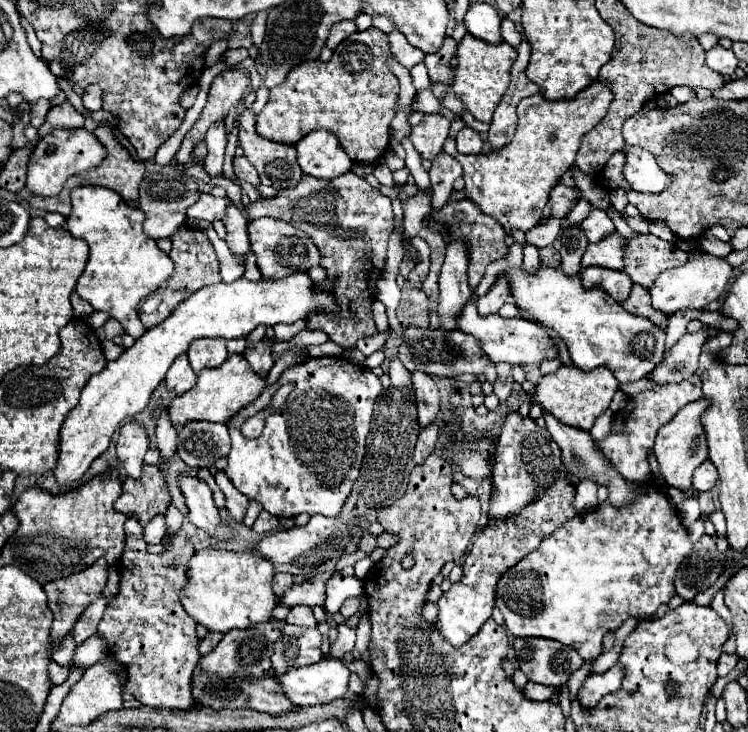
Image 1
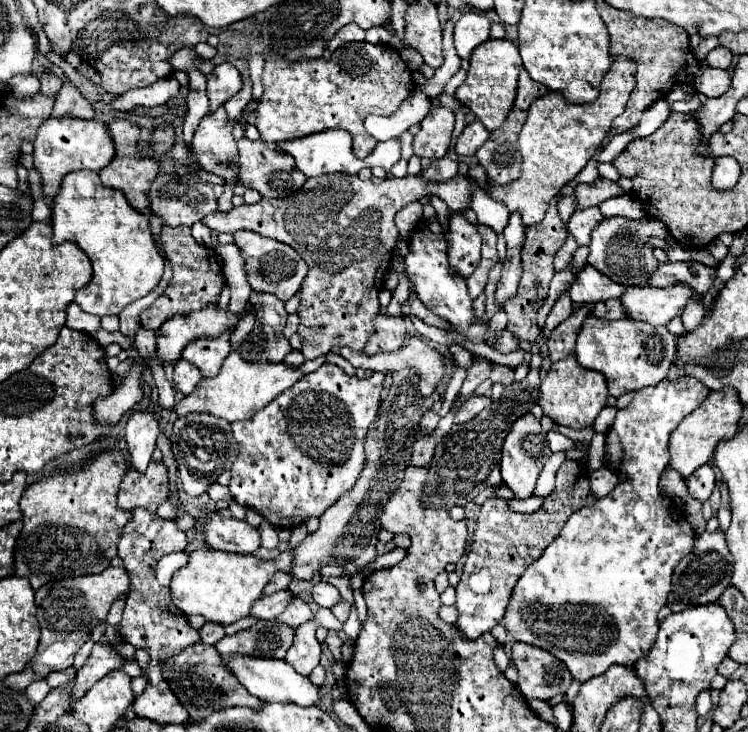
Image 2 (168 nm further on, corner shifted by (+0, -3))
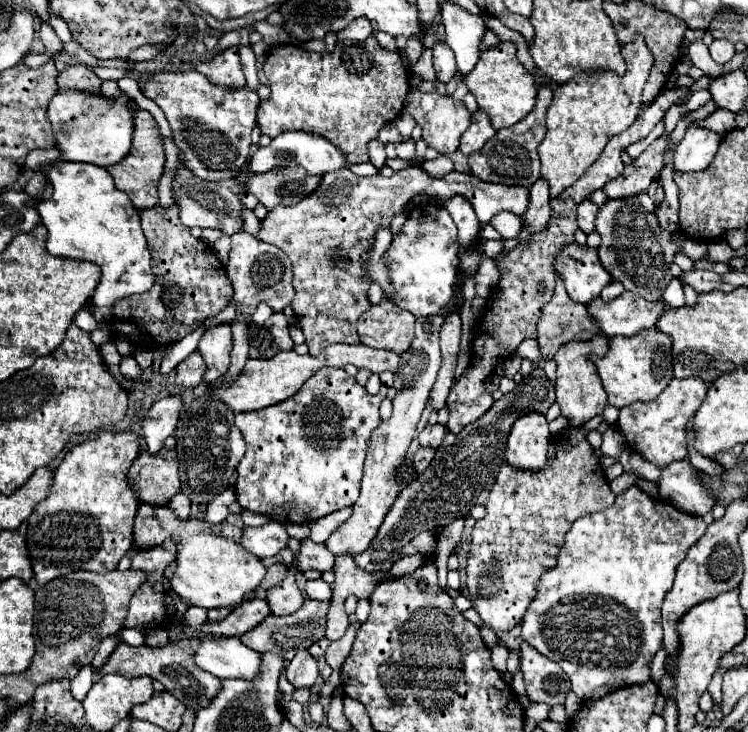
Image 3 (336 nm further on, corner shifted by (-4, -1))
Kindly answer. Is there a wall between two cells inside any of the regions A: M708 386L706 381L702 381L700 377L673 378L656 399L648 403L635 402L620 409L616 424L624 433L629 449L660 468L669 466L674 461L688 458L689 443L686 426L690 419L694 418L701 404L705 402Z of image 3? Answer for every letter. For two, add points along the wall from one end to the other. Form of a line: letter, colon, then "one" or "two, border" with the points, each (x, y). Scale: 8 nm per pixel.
A: one

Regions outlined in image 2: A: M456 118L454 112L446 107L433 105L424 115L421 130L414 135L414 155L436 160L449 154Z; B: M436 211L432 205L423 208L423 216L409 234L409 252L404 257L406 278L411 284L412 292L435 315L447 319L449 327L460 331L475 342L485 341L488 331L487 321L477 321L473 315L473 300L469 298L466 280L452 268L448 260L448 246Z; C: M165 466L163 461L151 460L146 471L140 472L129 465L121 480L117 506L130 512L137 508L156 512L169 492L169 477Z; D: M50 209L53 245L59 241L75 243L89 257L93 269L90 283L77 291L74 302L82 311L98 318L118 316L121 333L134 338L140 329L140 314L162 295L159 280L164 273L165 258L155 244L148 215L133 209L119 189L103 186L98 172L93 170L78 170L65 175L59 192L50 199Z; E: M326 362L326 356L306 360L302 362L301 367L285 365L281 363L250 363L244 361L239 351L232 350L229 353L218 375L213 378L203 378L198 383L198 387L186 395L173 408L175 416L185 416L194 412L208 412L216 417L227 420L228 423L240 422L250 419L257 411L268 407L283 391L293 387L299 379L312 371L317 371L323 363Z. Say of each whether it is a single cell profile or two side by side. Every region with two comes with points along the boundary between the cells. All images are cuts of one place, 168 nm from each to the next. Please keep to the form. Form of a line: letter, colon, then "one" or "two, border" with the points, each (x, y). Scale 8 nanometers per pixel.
A: one
B: one
C: one
D: two, border (159, 281), (146, 294), (131, 301), (119, 315)
E: one

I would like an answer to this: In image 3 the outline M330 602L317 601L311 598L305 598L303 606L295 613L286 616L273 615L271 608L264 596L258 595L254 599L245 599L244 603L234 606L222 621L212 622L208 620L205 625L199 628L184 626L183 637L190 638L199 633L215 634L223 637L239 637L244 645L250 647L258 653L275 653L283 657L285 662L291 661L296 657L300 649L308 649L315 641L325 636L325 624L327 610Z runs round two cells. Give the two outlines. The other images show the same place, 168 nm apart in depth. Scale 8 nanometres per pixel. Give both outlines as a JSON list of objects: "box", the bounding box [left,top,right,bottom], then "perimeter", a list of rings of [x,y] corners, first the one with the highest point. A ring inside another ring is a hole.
[{"box":[183,595,272,638],"perimeter":[[[258,595],[254,599],[245,599],[244,603],[240,603],[239,606],[234,606],[233,611],[230,611],[222,621],[208,620],[199,628],[184,626],[183,637],[190,638],[199,633],[211,633],[216,636],[241,638],[243,633],[257,627],[269,615],[272,613],[266,598]]]},{"box":[240,597,330,662],"perimeter":[[[307,597],[303,606],[295,613],[286,616],[269,615],[257,627],[243,633],[240,640],[258,653],[275,653],[283,657],[285,662],[291,661],[300,649],[308,649],[315,641],[325,636],[326,616],[329,607],[330,602],[317,601]]]}]

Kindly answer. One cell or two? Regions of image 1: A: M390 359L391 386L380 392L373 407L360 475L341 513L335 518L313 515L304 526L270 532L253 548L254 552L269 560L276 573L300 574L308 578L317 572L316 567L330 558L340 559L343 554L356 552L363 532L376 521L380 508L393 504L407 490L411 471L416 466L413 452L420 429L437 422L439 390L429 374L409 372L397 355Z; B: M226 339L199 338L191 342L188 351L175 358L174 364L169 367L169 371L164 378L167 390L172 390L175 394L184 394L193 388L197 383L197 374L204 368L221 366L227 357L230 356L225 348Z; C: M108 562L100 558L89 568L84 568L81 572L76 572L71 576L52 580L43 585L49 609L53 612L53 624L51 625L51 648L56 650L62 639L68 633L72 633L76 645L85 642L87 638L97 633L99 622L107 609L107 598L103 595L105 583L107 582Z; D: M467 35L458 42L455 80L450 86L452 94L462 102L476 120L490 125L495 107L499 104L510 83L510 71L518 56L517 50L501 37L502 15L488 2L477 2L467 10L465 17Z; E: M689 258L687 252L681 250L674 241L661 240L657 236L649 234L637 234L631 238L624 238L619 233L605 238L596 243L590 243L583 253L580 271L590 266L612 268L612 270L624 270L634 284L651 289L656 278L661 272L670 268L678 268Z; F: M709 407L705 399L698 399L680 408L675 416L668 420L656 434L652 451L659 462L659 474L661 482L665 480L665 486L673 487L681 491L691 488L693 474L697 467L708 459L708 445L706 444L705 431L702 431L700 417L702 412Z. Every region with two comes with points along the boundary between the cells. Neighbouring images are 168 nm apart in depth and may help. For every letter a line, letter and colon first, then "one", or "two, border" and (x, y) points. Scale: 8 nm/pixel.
A: two, border (411, 372), (410, 379), (417, 420), (421, 427)
B: two, border (186, 352), (189, 367), (196, 375)
C: two, border (102, 593), (89, 603), (76, 618), (71, 630), (72, 632)
D: two, border (467, 33), (488, 43), (503, 42)
E: two, border (626, 238), (622, 246), (624, 269)
F: one

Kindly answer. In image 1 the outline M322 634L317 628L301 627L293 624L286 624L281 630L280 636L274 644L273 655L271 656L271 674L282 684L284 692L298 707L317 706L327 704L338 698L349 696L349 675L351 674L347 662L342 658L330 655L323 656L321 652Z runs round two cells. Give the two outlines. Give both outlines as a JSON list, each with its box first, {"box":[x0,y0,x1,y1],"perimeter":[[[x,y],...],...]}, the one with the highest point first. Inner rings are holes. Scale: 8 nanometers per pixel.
[{"box":[271,624,323,677],"perimeter":[[[286,624],[274,644],[271,674],[282,677],[290,668],[310,666],[323,656],[322,634],[317,628]]]},{"box":[278,655,351,707],"perimeter":[[[330,655],[321,657],[321,660],[301,668],[290,668],[282,677],[278,677],[284,692],[298,707],[317,706],[327,704],[338,698],[349,696],[349,675],[351,674],[347,662],[342,658]]]}]

